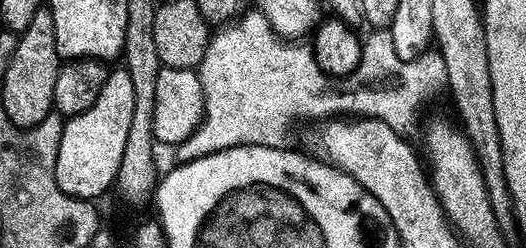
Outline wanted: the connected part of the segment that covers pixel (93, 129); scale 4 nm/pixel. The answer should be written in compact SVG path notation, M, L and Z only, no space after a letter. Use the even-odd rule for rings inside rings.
M117 67L106 79L105 86L102 84L98 88L91 107L66 120L63 139L59 139L58 158L55 159L55 179L67 196L96 199L100 193L114 188L134 107L135 87L131 87L131 75L124 67Z

